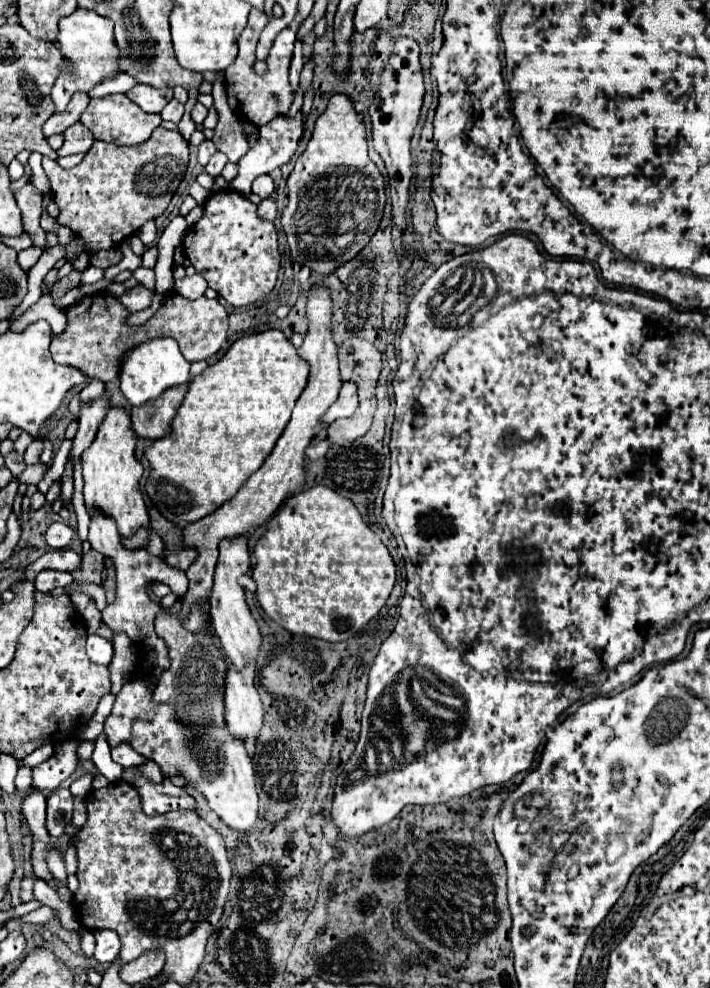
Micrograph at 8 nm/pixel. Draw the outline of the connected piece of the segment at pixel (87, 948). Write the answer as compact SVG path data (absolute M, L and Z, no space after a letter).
M87 929L81 931L81 949L83 949L83 953L85 953L87 957L93 957L93 951L95 951L95 937L93 937L93 933L87 931Z

